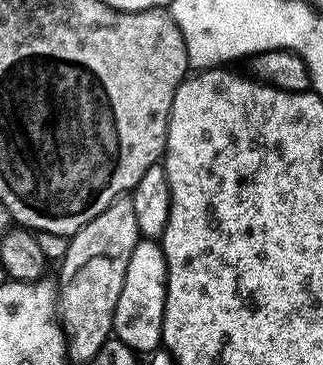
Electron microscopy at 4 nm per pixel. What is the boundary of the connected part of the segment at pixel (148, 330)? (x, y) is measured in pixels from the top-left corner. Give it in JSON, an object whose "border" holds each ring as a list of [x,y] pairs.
{"border":[[[141,241],[129,257],[129,269],[125,269],[125,285],[121,285],[121,297],[117,297],[117,309],[113,317],[113,335],[133,349],[159,347],[163,341],[163,314],[167,300],[167,262],[162,246],[155,241]]]}

